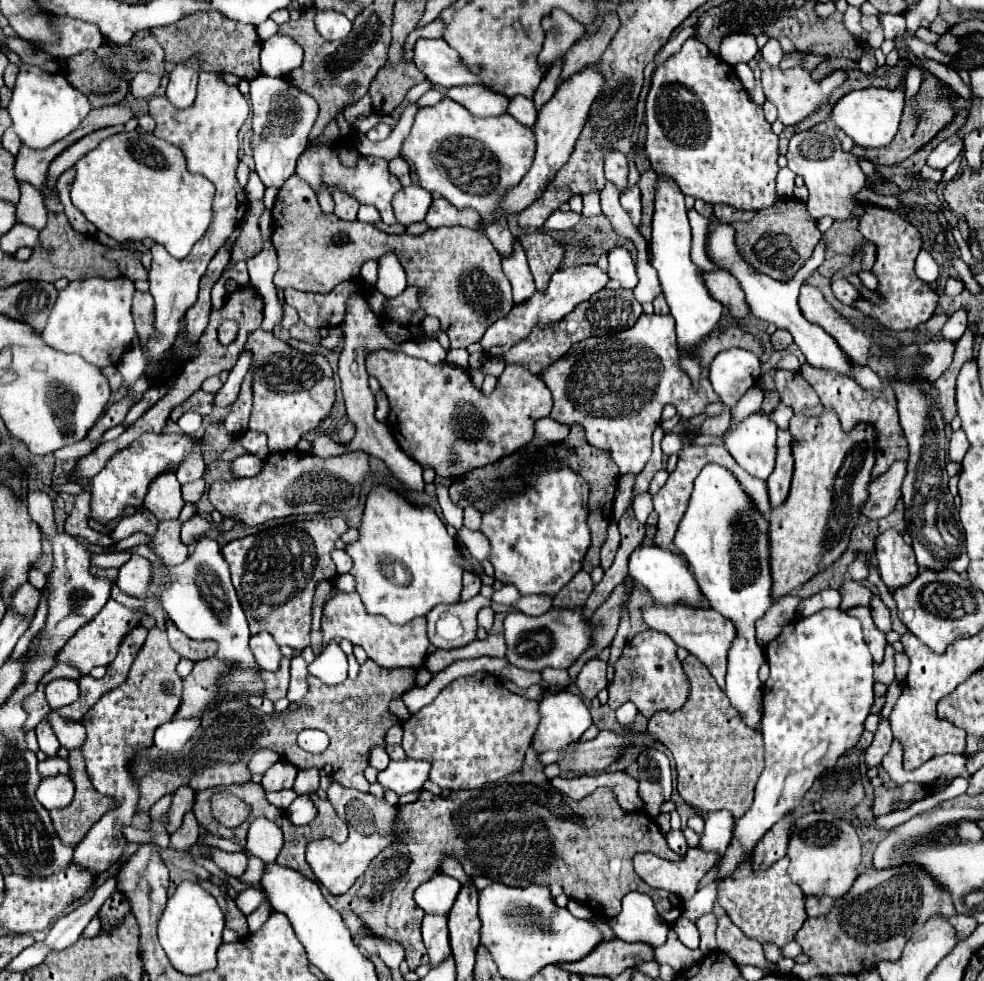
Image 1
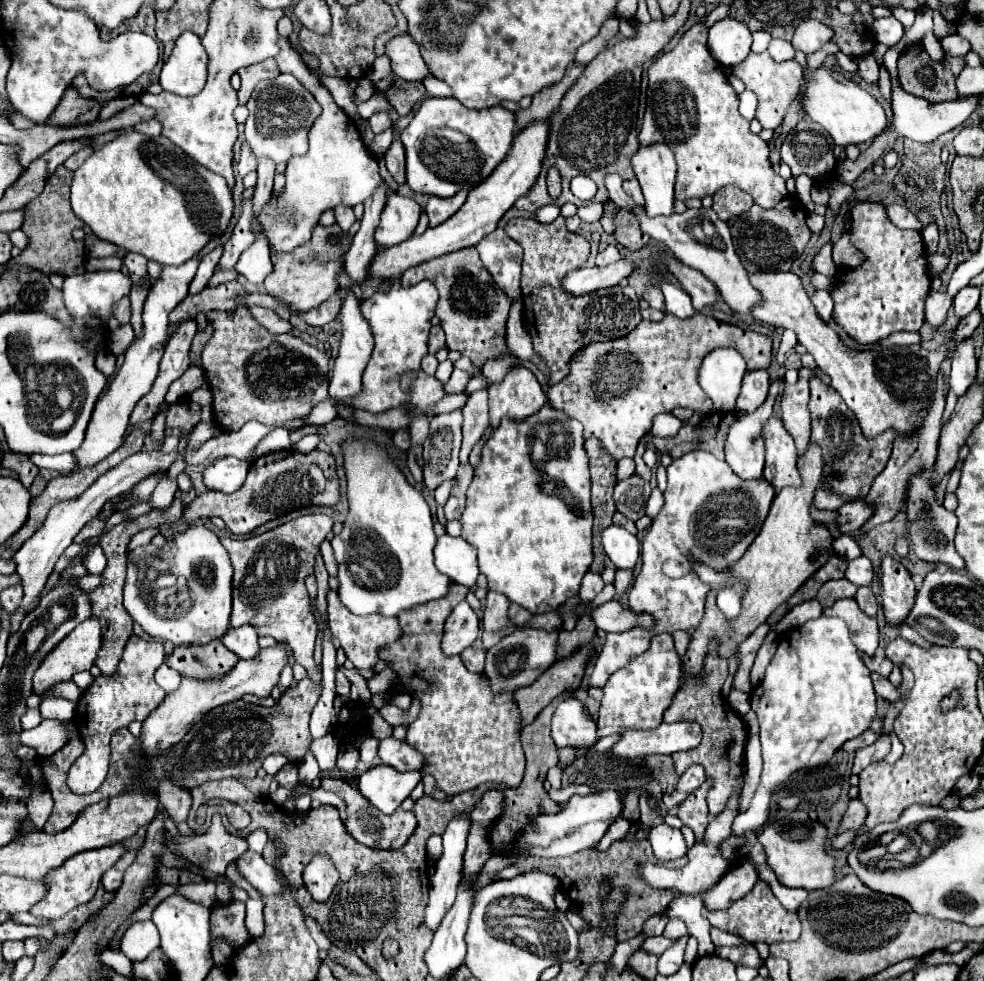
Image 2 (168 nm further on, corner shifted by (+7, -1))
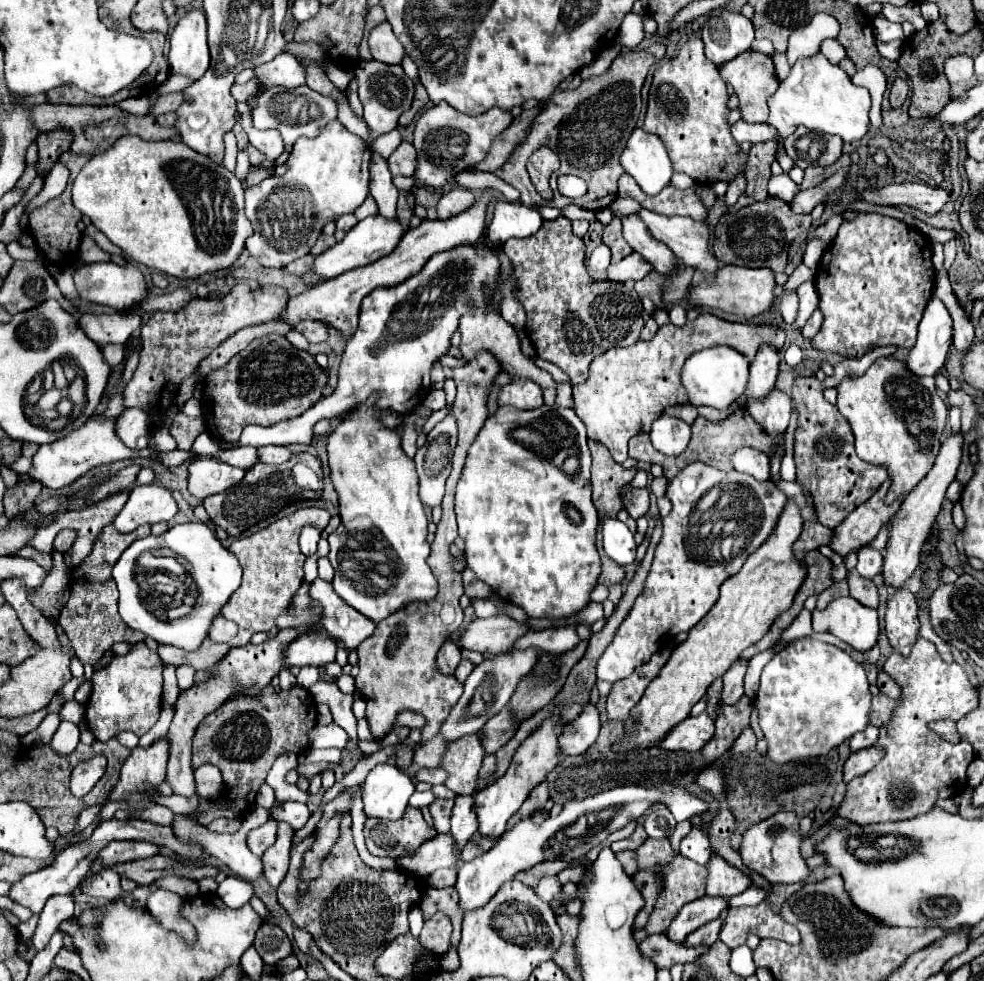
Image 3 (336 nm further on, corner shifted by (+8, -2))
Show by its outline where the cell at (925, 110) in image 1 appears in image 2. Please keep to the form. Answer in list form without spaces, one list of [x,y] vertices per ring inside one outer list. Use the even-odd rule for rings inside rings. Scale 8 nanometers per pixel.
[[[922,44],[910,46],[906,48],[900,58],[898,58],[898,76],[900,76],[900,84],[904,88],[904,92],[910,92],[912,96],[924,98],[924,100],[936,100],[936,102],[944,102],[944,100],[956,100],[958,92],[956,92],[956,76],[960,74],[960,70],[966,66],[964,58],[958,56],[944,56],[944,62],[936,62],[928,56],[928,52],[924,50]]]

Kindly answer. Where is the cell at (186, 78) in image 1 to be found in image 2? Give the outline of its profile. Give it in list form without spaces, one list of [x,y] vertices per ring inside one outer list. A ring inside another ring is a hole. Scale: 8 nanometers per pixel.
[[[182,32],[174,42],[170,58],[162,66],[160,84],[166,92],[194,96],[206,84],[208,54],[194,32]]]

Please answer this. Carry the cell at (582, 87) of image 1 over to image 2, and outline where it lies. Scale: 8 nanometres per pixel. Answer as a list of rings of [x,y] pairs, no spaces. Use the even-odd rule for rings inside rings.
[[[548,120],[534,122],[528,128],[524,128],[514,138],[508,156],[500,162],[500,166],[496,166],[496,170],[486,180],[482,180],[482,184],[478,184],[470,190],[468,200],[454,216],[450,216],[446,222],[442,222],[434,228],[428,228],[420,236],[418,234],[410,236],[404,244],[398,244],[396,248],[384,248],[384,250],[376,252],[376,256],[372,258],[372,262],[368,266],[368,278],[376,278],[376,280],[400,278],[400,274],[404,274],[412,266],[418,266],[432,258],[444,256],[448,252],[456,252],[456,250],[478,244],[484,236],[488,236],[492,230],[496,230],[496,224],[502,218],[502,214],[518,200],[518,196],[522,196],[536,182],[536,178],[540,174],[540,164],[544,158],[546,142],[548,142]]]

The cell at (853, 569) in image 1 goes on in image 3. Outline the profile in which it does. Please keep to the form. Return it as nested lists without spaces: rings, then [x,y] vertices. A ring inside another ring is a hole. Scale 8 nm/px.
[[[861,547],[859,549],[859,561],[857,561],[857,573],[865,579],[873,579],[883,567],[883,555],[875,551],[873,547]]]

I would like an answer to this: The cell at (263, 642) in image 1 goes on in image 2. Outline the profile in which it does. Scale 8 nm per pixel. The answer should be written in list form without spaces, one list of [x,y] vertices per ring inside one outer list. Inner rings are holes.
[[[252,626],[230,628],[220,640],[238,658],[252,658],[252,656],[256,656],[256,650],[260,650],[260,646],[258,646],[258,634],[256,634],[256,630]]]

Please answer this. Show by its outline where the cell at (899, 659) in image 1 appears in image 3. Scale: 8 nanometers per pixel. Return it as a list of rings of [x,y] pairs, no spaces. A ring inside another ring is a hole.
[[[879,671],[879,683],[877,683],[877,687],[879,687],[881,693],[889,695],[891,699],[897,699],[901,695],[901,685],[889,673],[885,673],[885,671]]]

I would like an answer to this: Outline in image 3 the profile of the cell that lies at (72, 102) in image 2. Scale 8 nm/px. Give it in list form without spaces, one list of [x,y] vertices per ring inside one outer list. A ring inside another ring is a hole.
[[[53,129],[47,133],[39,133],[37,147],[39,147],[39,159],[37,159],[37,173],[47,175],[51,167],[57,163],[59,155],[69,151],[73,141],[73,133],[69,129]]]

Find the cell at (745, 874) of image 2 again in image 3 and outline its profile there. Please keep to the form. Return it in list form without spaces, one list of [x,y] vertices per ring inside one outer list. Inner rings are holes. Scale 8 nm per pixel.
[[[701,897],[695,899],[691,903],[687,903],[679,915],[675,917],[675,921],[669,925],[667,929],[667,937],[675,943],[683,941],[683,937],[695,929],[699,929],[701,925],[717,919],[723,915],[723,911],[727,909],[727,899],[725,897]]]

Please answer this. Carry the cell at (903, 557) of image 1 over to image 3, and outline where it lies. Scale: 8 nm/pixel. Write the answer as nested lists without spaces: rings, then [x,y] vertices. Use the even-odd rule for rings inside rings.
[[[895,589],[887,601],[885,631],[889,643],[895,651],[907,655],[917,639],[919,619],[917,619],[917,599],[909,589]]]

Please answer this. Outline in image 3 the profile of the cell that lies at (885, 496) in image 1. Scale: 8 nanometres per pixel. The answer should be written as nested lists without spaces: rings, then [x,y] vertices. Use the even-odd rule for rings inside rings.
[[[805,521],[803,523],[803,533],[799,535],[799,539],[795,541],[795,557],[801,559],[807,551],[811,549],[819,549],[821,545],[829,545],[831,537],[833,537],[833,529],[817,523],[817,521]]]

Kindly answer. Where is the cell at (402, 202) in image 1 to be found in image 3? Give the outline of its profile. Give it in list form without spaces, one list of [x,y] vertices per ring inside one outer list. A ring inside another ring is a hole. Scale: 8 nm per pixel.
[[[371,215],[363,221],[359,221],[347,235],[343,241],[335,243],[331,249],[323,251],[321,255],[317,255],[315,259],[315,265],[311,271],[315,271],[317,275],[321,275],[323,279],[333,279],[345,271],[351,271],[351,269],[357,269],[357,267],[363,267],[363,265],[369,265],[373,261],[377,261],[379,257],[385,257],[389,255],[397,243],[401,241],[403,233],[407,229],[403,227],[403,223],[393,217],[393,219],[387,219],[387,217],[381,217],[381,215]]]

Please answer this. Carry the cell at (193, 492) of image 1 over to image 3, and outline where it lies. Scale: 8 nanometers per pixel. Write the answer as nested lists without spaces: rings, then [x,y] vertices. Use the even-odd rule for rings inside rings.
[[[107,525],[97,537],[93,553],[85,559],[85,563],[81,567],[77,567],[71,573],[71,599],[59,615],[59,625],[65,629],[75,653],[83,665],[87,665],[87,663],[95,665],[113,643],[145,637],[143,633],[139,633],[139,631],[131,629],[127,623],[123,623],[123,619],[119,617],[119,611],[117,611],[119,593],[117,593],[117,585],[111,577],[111,569],[117,563],[117,559],[121,557],[121,553],[135,539],[141,539],[147,535],[149,535],[149,525],[141,525],[139,529],[135,529],[133,533],[127,533],[127,535],[119,533],[117,529]]]

